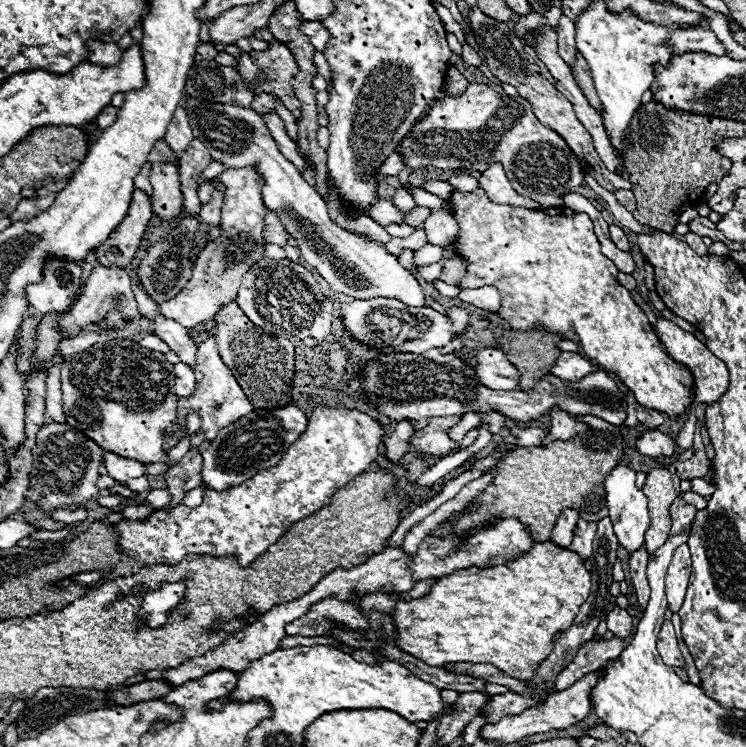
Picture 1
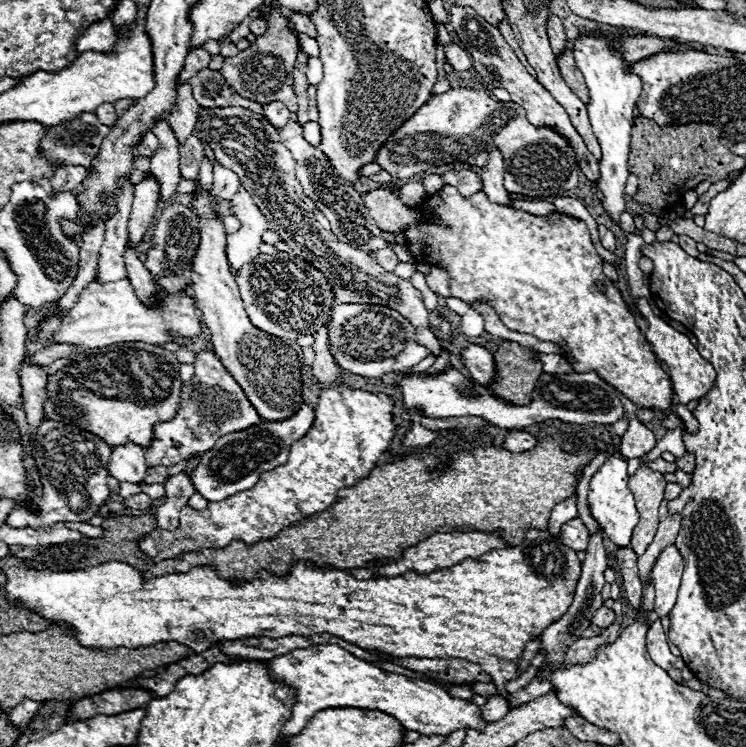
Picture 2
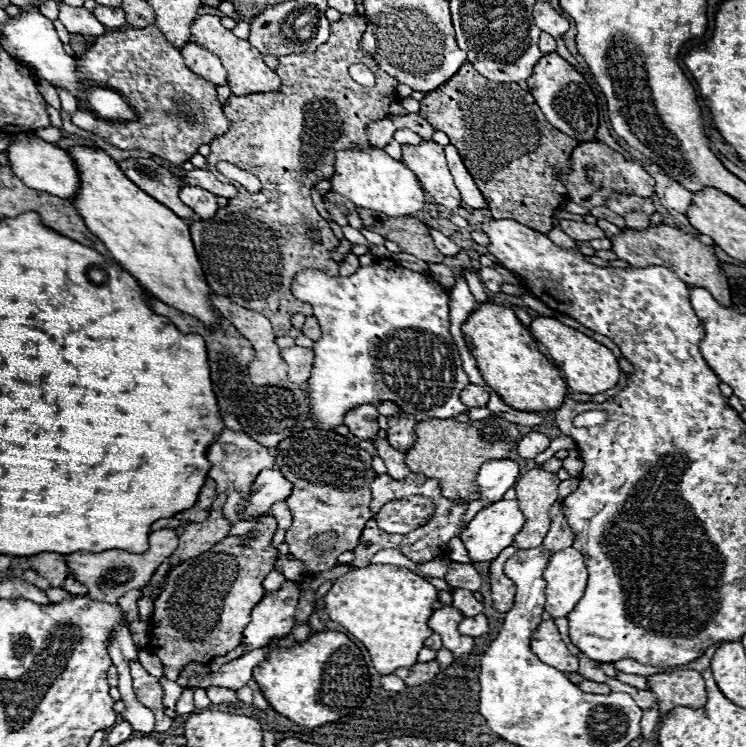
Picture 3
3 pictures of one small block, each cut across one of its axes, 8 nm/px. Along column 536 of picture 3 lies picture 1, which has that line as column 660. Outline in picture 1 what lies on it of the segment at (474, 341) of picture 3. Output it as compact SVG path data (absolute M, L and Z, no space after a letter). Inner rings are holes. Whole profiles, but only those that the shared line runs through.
M482 188L468 194L454 190L448 200L452 216L460 224L460 232L454 238L454 248L466 262L466 276L458 284L460 290L496 286L502 300L498 316L510 328L522 332L546 328L564 340L576 342L580 352L592 364L602 366L606 372L614 372L644 408L652 408L668 416L680 416L688 410L694 386L692 374L682 364L668 358L646 314L636 306L630 292L618 284L618 268L600 252L600 242L592 230L592 220L586 214L576 214L564 206L542 212L496 204Z

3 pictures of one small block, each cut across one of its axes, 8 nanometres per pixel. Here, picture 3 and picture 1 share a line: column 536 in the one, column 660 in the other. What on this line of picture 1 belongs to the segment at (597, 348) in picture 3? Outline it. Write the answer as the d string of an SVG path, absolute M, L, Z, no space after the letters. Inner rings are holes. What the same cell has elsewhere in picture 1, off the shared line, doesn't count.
M660 316L656 318L654 332L656 332L656 336L660 338L660 342L662 342L664 350L668 352L668 356L670 356L674 362L686 366L686 368L690 370L692 378L694 378L694 398L692 398L690 410L694 410L694 406L698 406L698 404L702 404L702 402L704 402L704 404L712 404L714 400L718 400L718 398L724 394L724 390L728 390L728 368L726 368L726 364L722 364L700 340L696 340L694 334L684 332L684 330L678 328L674 322L670 322L670 320L666 320L666 318L660 318Z

